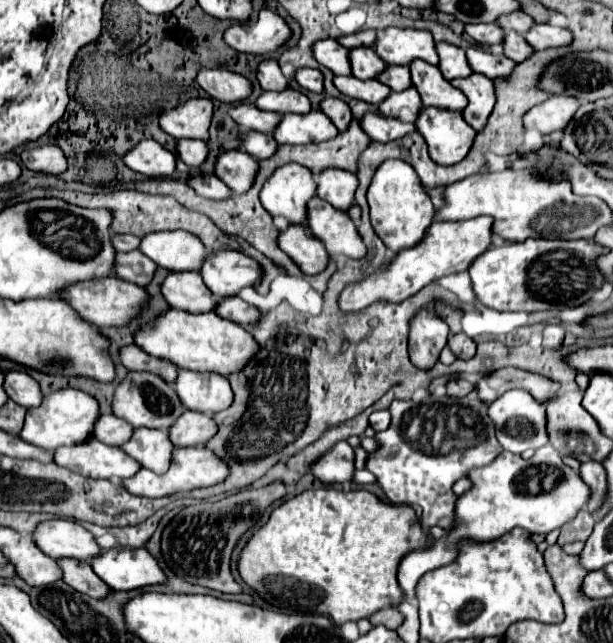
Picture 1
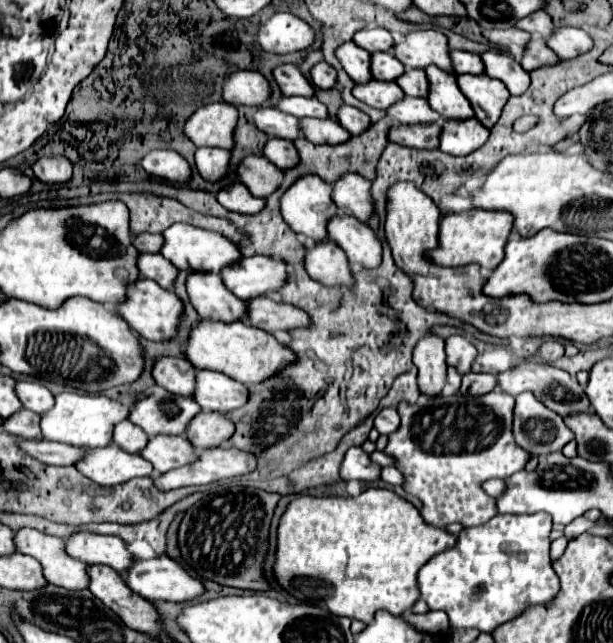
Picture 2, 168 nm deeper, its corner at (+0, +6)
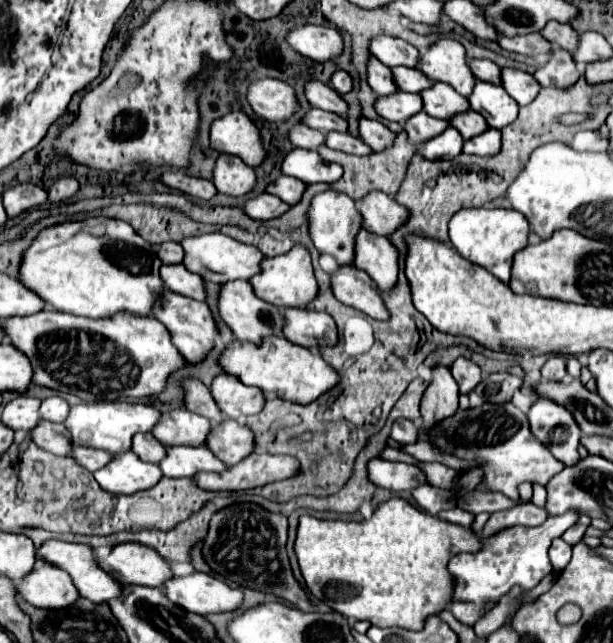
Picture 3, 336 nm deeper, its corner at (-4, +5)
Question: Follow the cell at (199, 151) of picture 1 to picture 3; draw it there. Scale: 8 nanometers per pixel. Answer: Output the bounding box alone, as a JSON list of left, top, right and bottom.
[214,154,256,196]

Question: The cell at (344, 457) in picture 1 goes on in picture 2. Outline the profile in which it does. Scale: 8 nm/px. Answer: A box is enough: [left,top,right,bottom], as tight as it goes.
[340,447,380,481]

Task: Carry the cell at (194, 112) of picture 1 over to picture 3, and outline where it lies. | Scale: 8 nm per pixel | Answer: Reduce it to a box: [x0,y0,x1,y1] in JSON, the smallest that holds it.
[210,112,268,168]

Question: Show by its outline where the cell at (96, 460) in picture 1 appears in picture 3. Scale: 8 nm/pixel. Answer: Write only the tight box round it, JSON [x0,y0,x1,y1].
[94,452,162,494]

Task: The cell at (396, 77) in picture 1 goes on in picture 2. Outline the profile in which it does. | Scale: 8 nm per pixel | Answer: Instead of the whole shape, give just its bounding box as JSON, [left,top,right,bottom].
[396,69,428,97]

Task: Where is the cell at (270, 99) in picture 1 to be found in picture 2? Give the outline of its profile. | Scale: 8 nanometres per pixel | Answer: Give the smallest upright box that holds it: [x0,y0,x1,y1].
[276,97,328,117]

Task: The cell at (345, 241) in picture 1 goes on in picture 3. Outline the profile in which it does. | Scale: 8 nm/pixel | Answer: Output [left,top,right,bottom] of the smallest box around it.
[356,230,398,292]

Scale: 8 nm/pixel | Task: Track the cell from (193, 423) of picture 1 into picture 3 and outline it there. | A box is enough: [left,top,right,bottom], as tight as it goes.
[206,420,254,466]

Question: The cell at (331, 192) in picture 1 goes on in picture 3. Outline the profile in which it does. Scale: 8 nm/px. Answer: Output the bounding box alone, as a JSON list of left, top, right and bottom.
[358,192,410,236]

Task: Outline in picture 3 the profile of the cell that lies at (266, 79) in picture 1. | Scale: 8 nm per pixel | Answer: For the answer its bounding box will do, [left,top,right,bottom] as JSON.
[306,82,348,116]

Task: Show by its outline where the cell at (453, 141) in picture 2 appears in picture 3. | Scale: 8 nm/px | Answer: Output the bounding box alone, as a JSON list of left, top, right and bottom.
[464,130,502,156]

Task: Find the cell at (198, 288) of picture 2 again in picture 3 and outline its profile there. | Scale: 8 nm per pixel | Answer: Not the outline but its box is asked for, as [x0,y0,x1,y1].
[218,280,286,344]

